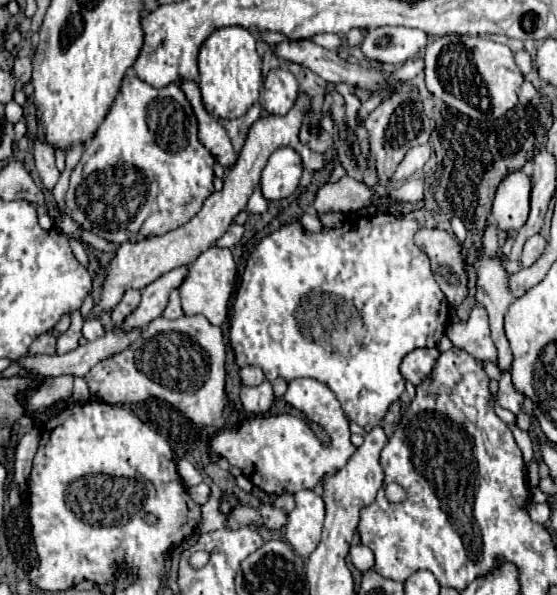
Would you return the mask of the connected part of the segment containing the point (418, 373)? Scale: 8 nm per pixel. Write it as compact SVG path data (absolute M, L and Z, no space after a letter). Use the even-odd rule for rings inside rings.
M417 348L415 352L409 352L401 364L403 378L415 386L421 384L435 366L437 358L439 358L437 348Z

